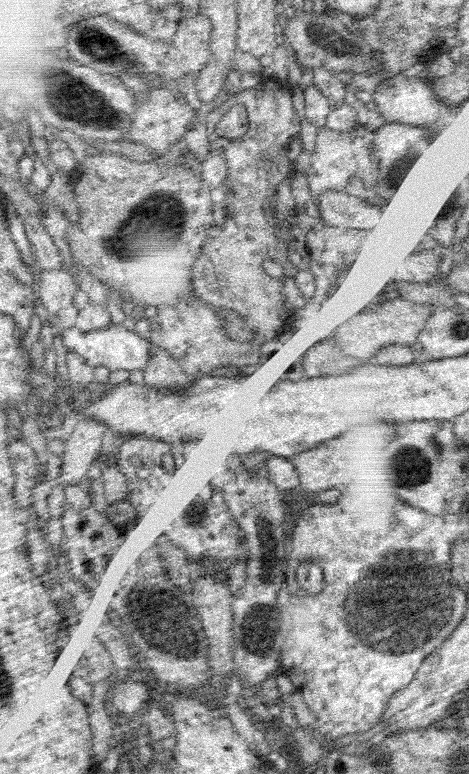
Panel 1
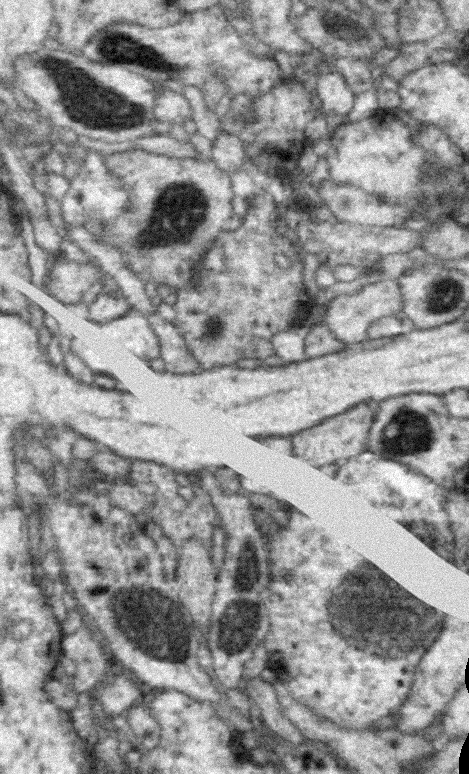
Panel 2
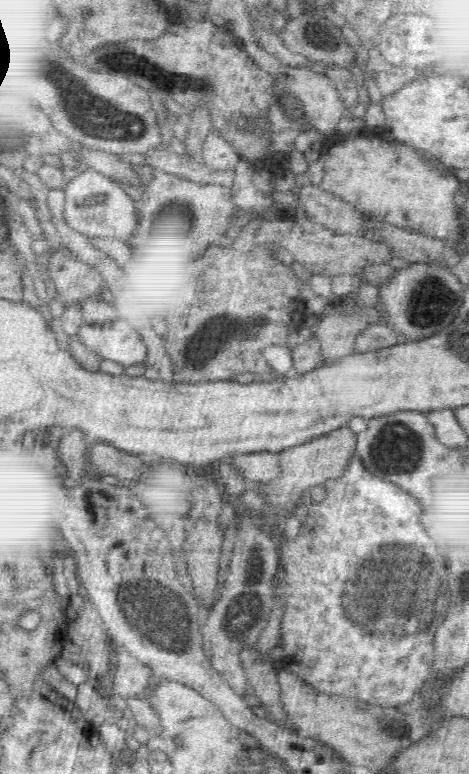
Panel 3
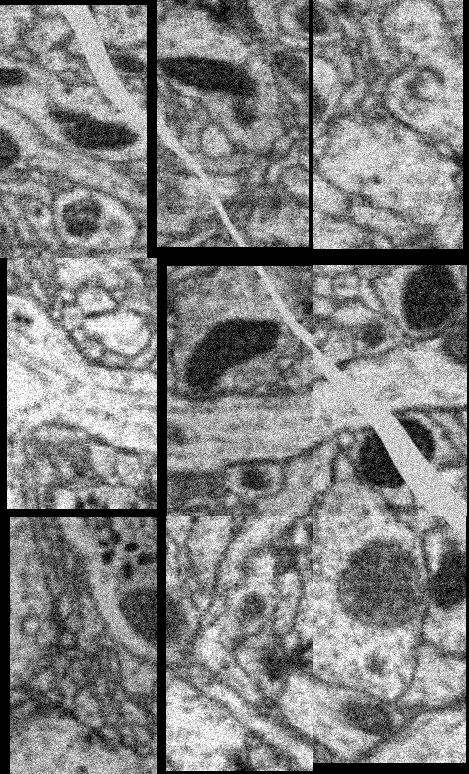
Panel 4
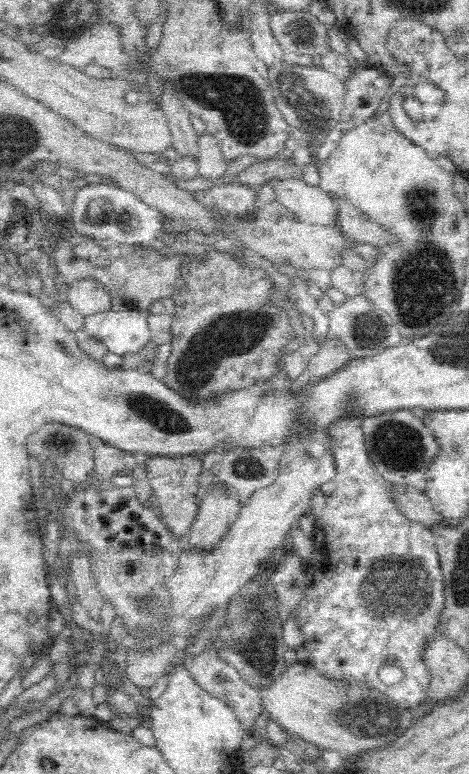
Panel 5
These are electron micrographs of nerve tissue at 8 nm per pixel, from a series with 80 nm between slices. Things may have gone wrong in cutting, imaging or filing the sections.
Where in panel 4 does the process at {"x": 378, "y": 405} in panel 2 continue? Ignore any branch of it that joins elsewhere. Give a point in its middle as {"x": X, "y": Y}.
{"x": 310, "y": 478}

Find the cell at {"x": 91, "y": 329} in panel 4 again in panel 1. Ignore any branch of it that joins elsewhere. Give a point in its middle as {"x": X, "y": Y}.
{"x": 115, "y": 349}

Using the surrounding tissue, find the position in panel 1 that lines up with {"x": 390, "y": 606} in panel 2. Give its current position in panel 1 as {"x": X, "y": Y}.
{"x": 408, "y": 597}

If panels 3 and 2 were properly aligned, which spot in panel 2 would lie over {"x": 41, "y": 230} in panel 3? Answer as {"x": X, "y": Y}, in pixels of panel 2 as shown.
{"x": 44, "y": 226}

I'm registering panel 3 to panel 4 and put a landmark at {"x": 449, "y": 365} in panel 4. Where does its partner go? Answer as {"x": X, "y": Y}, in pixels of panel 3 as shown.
{"x": 443, "y": 365}

